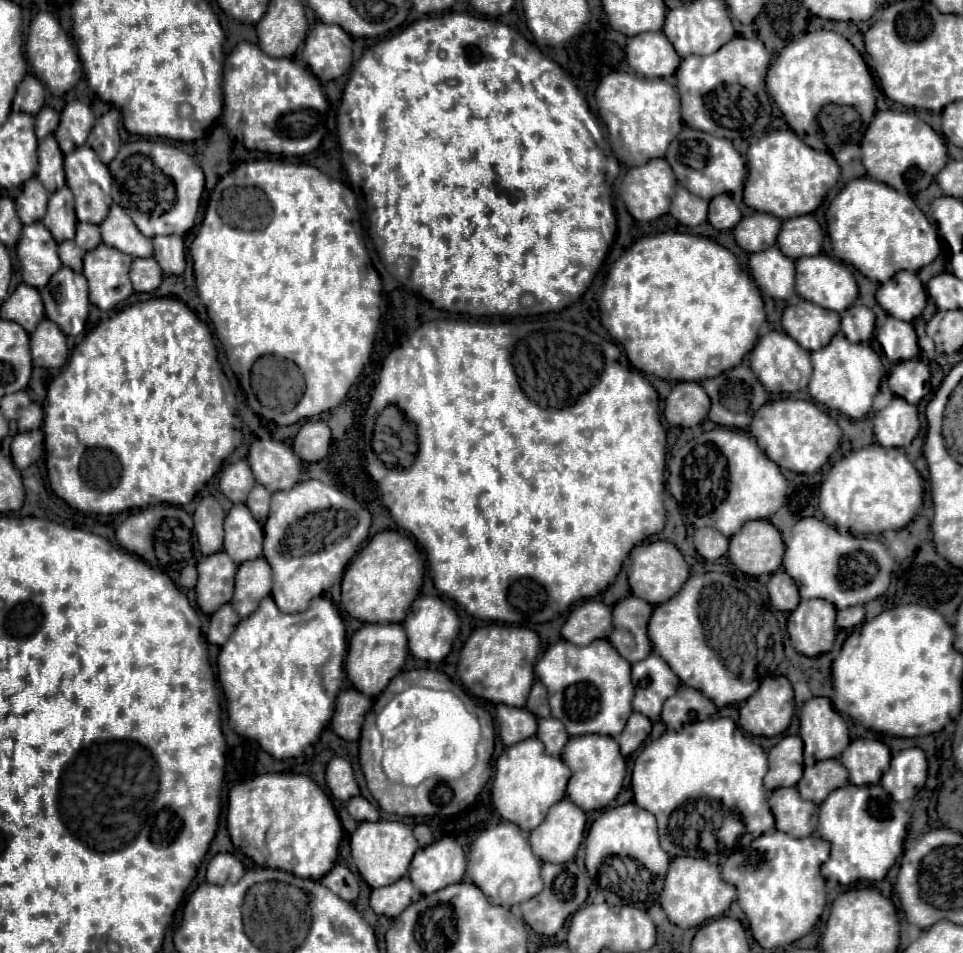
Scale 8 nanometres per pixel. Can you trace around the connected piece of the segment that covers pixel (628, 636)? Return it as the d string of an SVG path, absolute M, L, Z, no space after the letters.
M627 596L613 606L613 632L609 642L631 664L651 654L651 642L647 638L647 622L653 606L649 602Z

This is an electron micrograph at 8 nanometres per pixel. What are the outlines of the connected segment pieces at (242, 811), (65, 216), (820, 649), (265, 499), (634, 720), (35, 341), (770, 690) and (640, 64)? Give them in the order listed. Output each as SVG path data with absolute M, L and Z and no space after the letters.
M261 774L249 782L237 784L229 790L229 810L227 810L227 830L235 848L245 856L253 858L257 864L267 868L279 868L293 872L301 878L319 880L325 870L333 868L337 858L337 848L341 840L341 822L337 812L327 798L327 794L305 774Z
M63 186L61 190L55 190L49 196L47 214L43 216L41 222L47 226L47 230L53 234L53 238L57 242L75 238L77 216L75 216L75 208L73 208L73 194L67 186Z
M801 600L787 620L787 632L797 652L819 656L831 650L835 632L835 606L825 600Z
M255 484L253 490L249 492L249 498L247 498L247 506L253 514L253 518L257 518L257 522L265 522L267 518L267 512L269 512L269 502L271 502L271 492L265 490L265 486L261 484Z
M633 712L627 720L625 730L615 738L619 742L621 754L629 756L631 752L635 752L645 742L649 732L651 732L651 720L639 712Z
M43 318L37 330L31 334L31 356L33 364L41 368L61 368L67 358L65 334L55 322Z
M769 676L741 706L739 724L753 736L777 736L793 718L793 688L785 676Z
M645 32L627 38L627 64L641 76L665 78L675 74L681 58L663 32Z

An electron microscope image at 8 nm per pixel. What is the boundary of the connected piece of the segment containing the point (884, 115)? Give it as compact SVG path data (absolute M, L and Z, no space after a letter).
M903 109L877 112L869 124L869 130L865 132L865 138L861 140L861 150L863 166L869 178L883 182L903 194L917 194L925 190L947 162L945 138L927 122L917 118L914 112Z

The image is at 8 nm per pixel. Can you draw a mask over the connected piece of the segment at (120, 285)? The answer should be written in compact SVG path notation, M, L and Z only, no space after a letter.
M99 244L83 258L83 276L89 282L89 300L101 310L111 310L131 292L129 268L133 258L117 248Z

